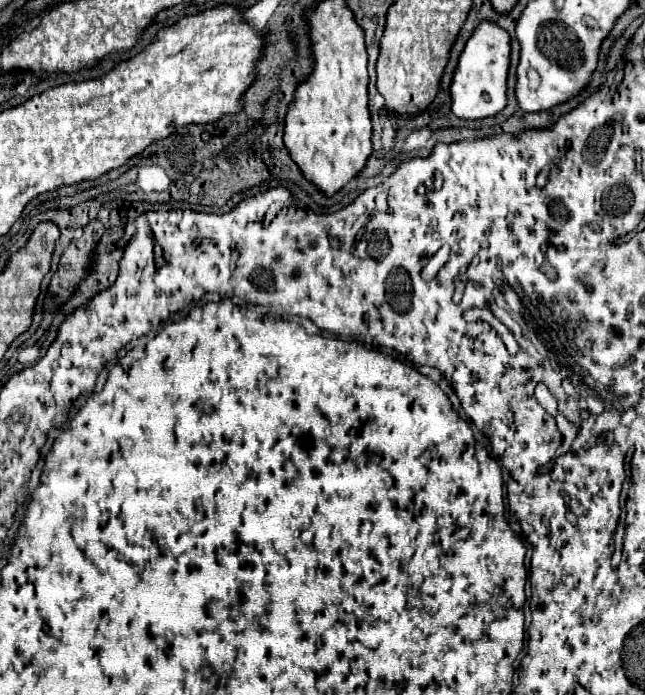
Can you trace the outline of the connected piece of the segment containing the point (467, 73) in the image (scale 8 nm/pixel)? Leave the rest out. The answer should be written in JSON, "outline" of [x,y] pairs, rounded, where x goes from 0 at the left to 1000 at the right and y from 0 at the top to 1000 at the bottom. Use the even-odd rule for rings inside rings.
{"outline":[[[747,30],[722,59],[707,94],[698,140],[701,163],[716,171],[747,171],[775,163],[784,154],[784,108],[791,94],[791,53],[766,30]]]}

